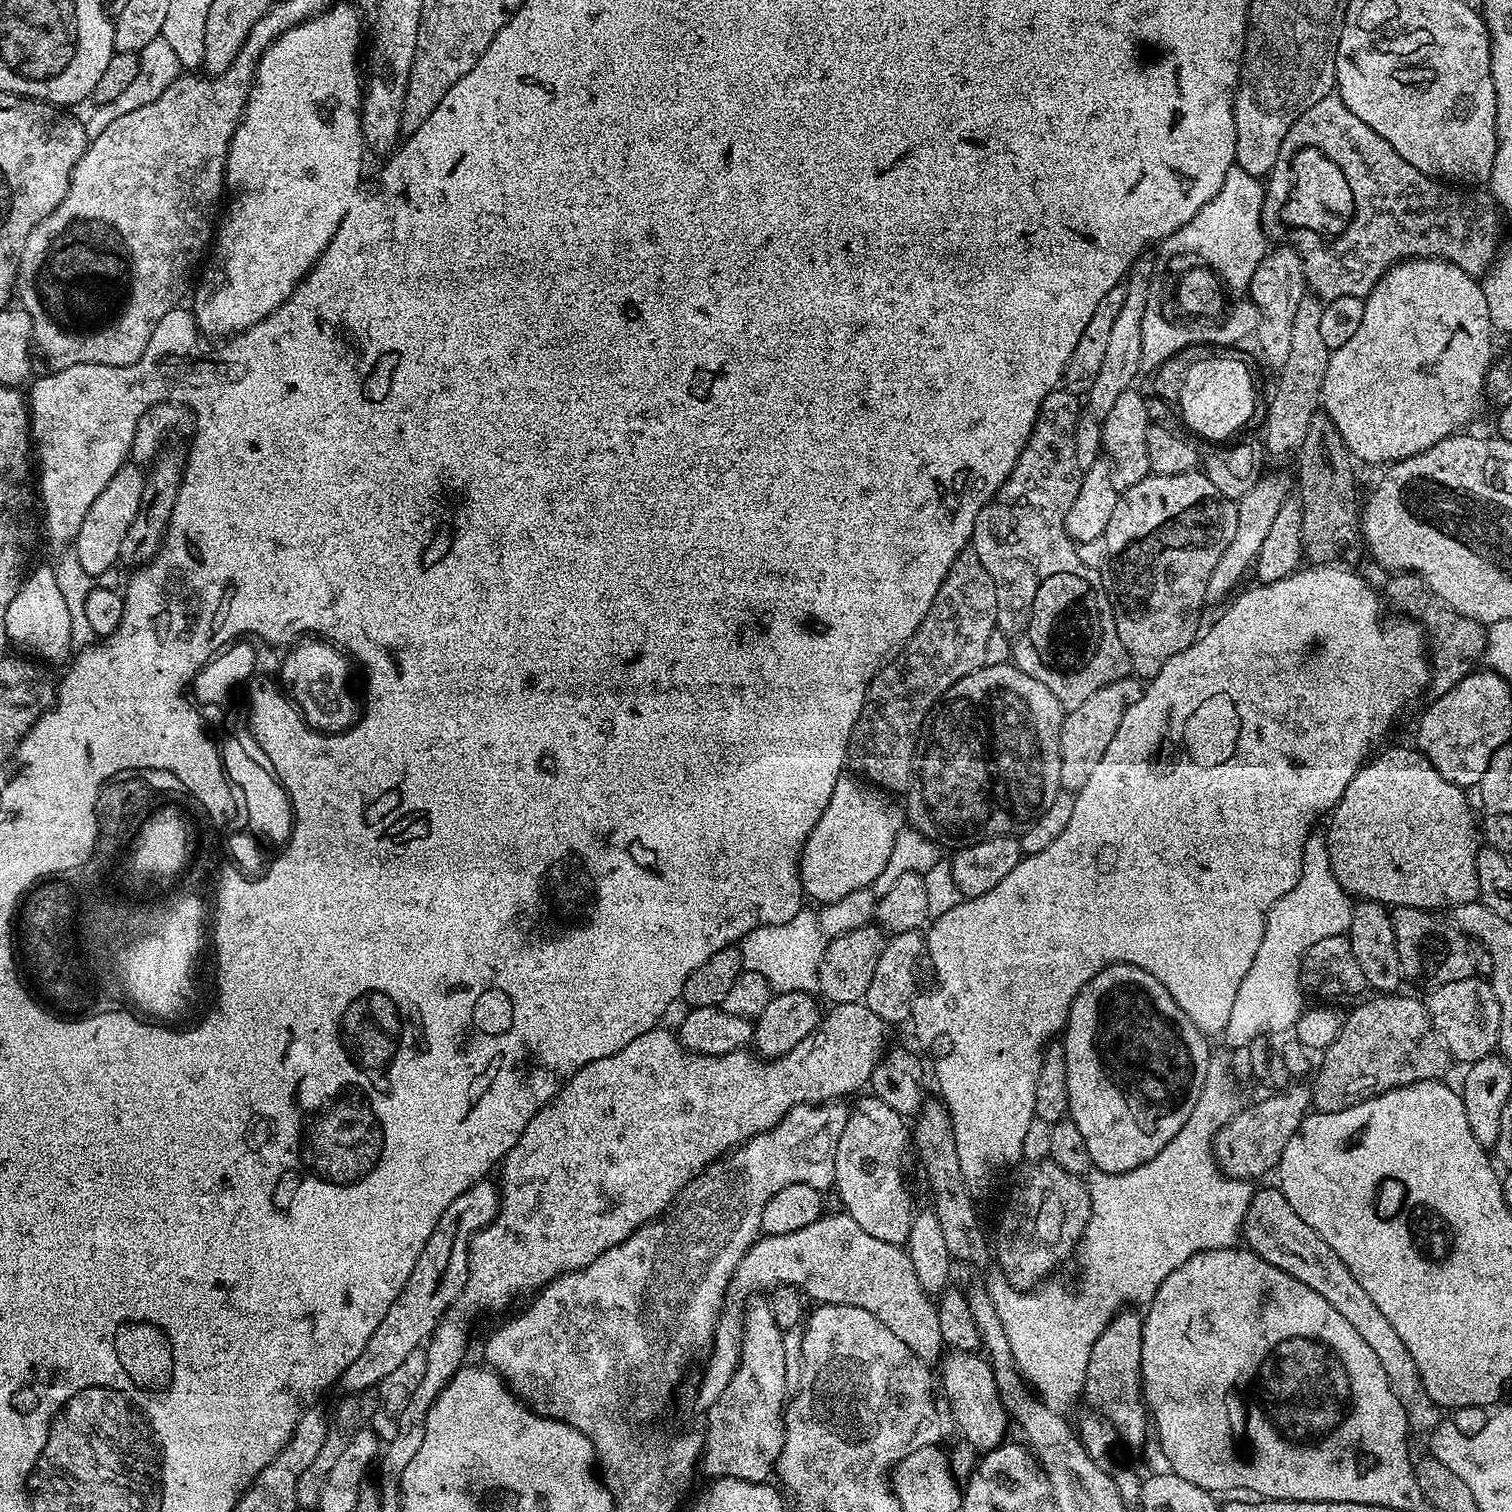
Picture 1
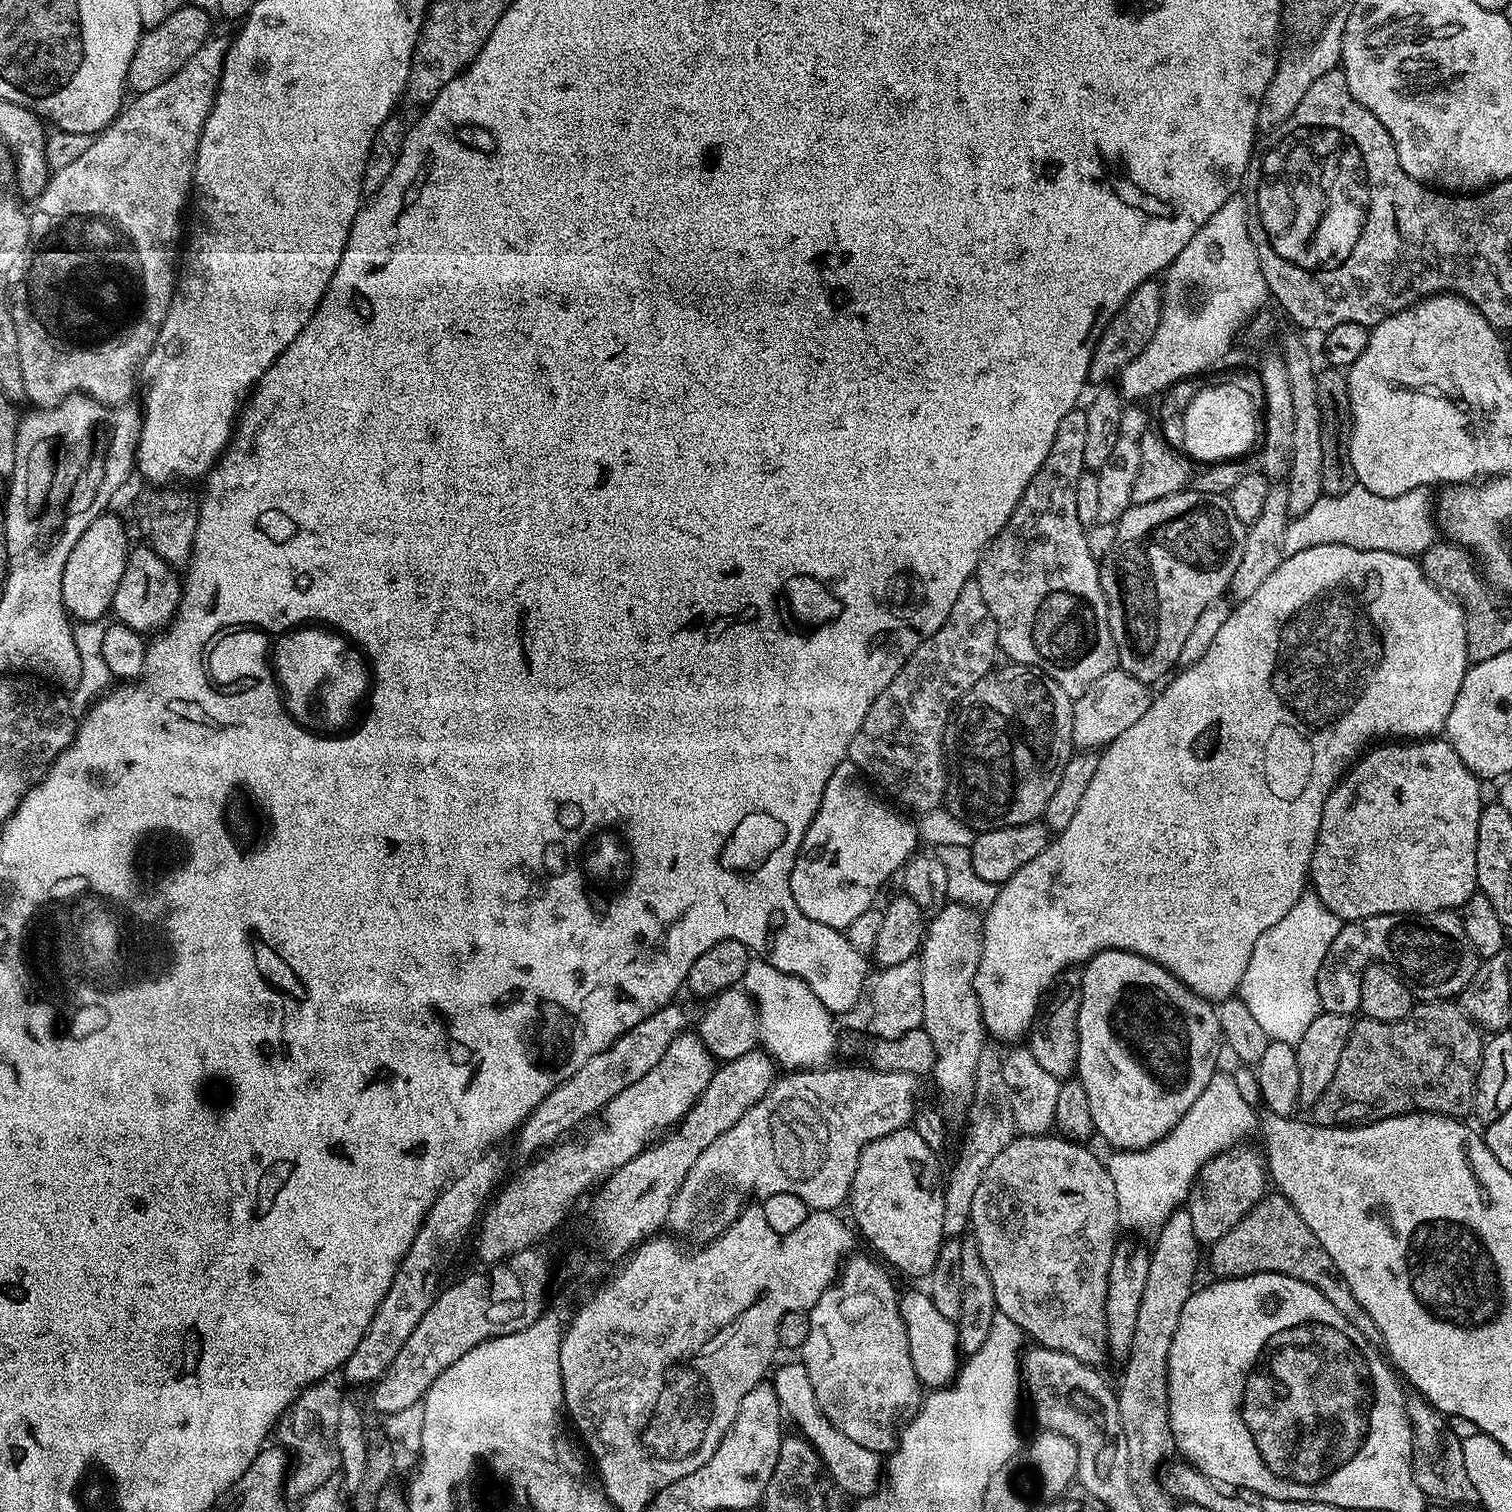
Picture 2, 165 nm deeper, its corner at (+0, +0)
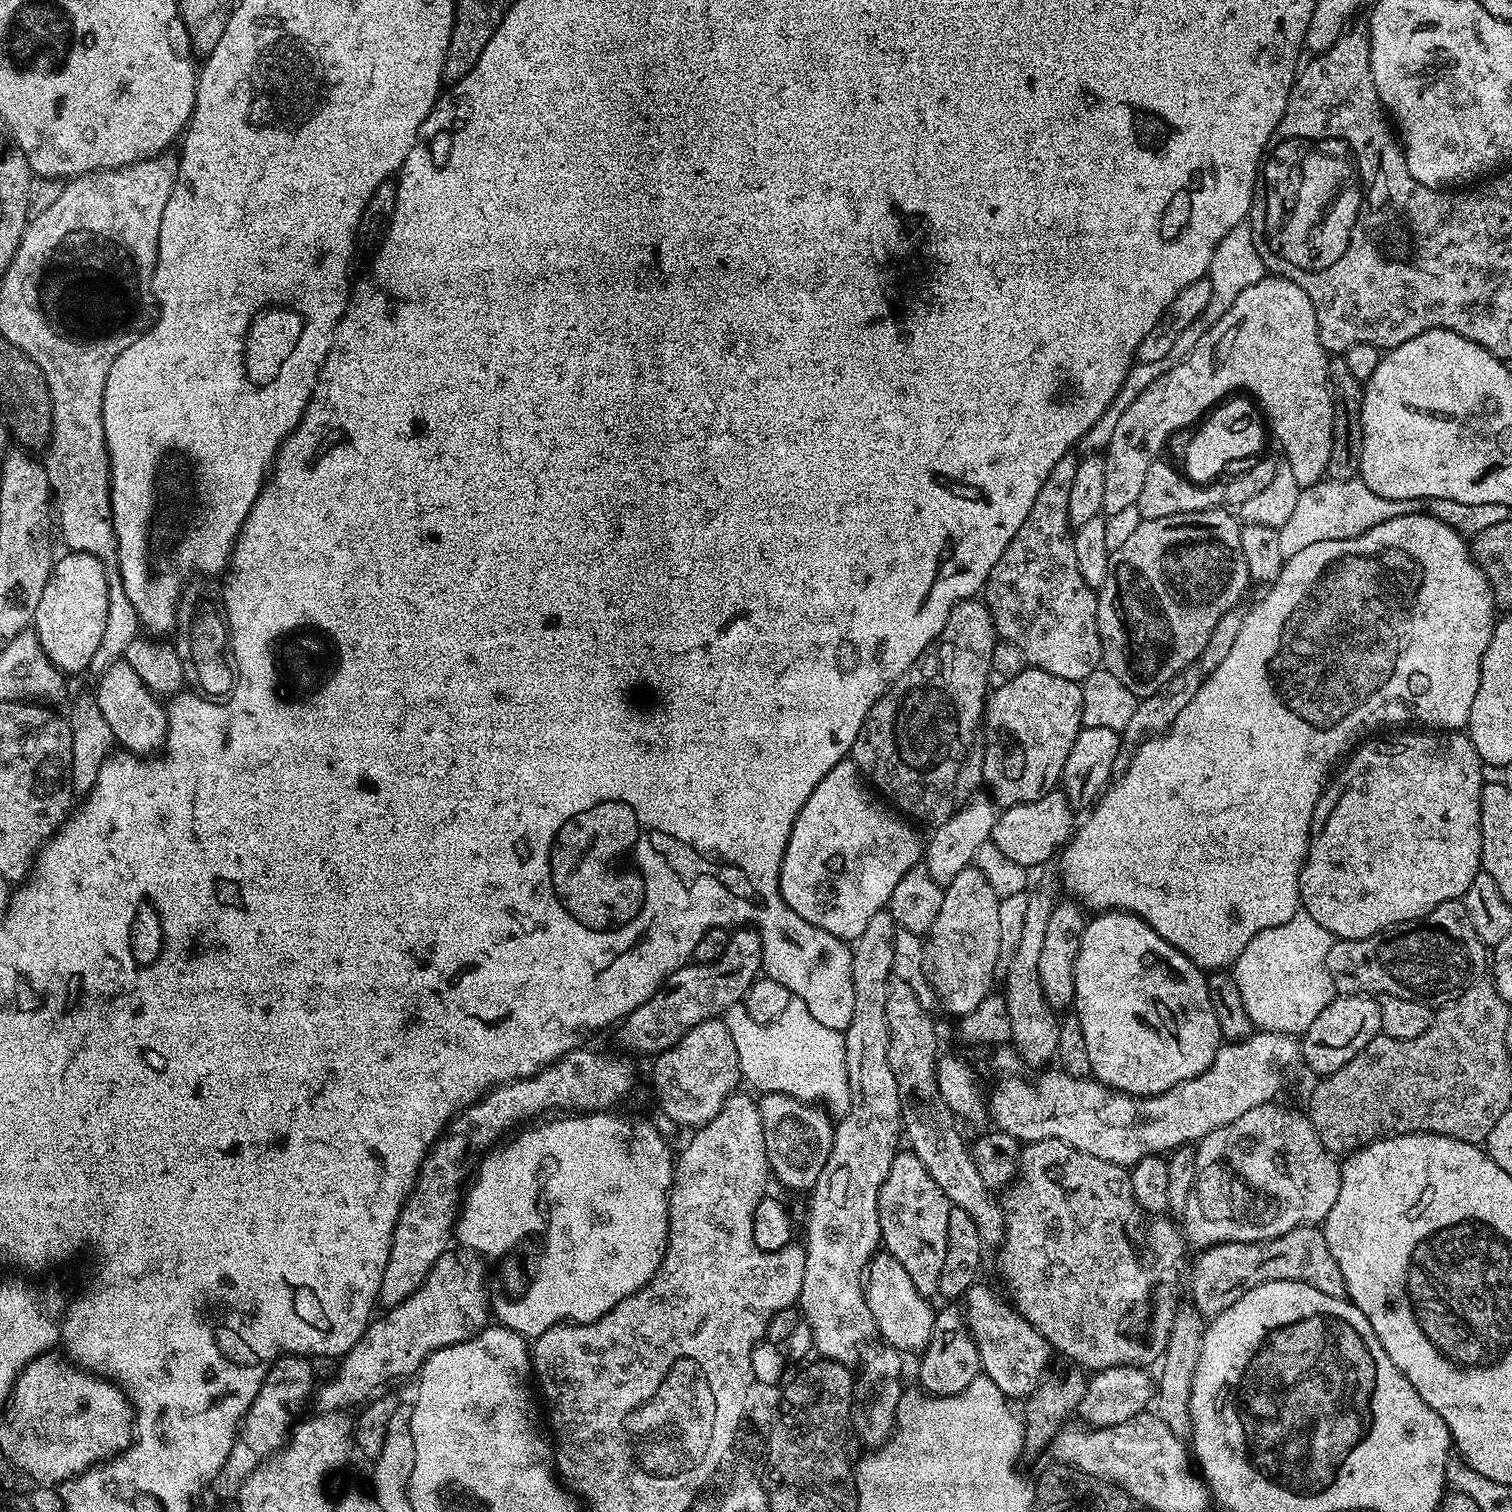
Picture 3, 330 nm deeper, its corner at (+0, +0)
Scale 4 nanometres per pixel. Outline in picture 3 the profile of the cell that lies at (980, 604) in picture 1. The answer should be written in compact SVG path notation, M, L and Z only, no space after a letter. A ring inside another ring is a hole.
M983 599L958 601L954 610L950 610L950 618L946 618L946 626L942 626L942 634L938 634L938 638L922 650L920 657L896 679L888 692L876 700L864 720L850 759L885 801L893 800L888 802L913 821L925 820L929 826L935 826L947 820L954 811L955 778L982 720L984 702L990 691L988 675L992 672L996 644L996 627Z

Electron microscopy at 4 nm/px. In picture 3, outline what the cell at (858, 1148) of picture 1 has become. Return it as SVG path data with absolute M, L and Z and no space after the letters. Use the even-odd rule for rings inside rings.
M910 1150L897 1151L894 1162L890 1166L890 1174L886 1174L886 1182L882 1182L878 1194L878 1222L880 1223L880 1239L883 1247L906 1269L906 1274L918 1286L918 1294L932 1298L940 1291L939 1279L942 1278L942 1265L946 1263L946 1222L950 1218L953 1205L948 1203L944 1189L934 1182L930 1170L922 1166L922 1162Z

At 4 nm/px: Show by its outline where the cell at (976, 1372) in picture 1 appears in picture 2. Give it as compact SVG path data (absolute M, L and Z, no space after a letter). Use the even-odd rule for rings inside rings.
M927 1291L908 1292L899 1297L900 1317L906 1328L906 1342L910 1348L910 1362L914 1362L914 1374L925 1389L947 1388L958 1371L959 1334L957 1321L945 1318L928 1297Z

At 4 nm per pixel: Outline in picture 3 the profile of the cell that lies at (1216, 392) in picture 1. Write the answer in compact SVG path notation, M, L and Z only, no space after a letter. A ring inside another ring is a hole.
M1225 399L1219 406L1213 407L1192 432L1190 446L1186 446L1182 457L1184 475L1196 484L1211 484L1219 477L1216 476L1219 472L1227 473L1231 464L1251 461L1257 455L1255 452L1264 444L1264 428L1266 429L1265 421L1251 399Z

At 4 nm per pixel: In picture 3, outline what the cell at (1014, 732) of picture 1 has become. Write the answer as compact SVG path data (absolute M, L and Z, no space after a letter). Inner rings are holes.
M1024 666L1017 676L1009 678L989 691L984 702L982 735L985 738L985 761L982 767L983 787L997 809L1018 806L1022 802L1038 802L1060 784L1070 746L1082 727L1082 690L1075 680L1058 678L1041 668Z

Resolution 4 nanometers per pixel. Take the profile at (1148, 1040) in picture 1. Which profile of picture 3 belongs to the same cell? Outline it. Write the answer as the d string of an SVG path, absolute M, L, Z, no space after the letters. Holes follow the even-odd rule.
M1104 910L1087 921L1082 930L1082 942L1078 946L1078 958L1074 966L1074 1015L1080 1020L1082 1026L1082 1038L1086 1038L1086 1051L1090 1053L1090 1070L1092 1076L1100 1084L1115 1092L1128 1092L1131 1096L1157 1096L1198 1074L1202 1074L1212 1065L1222 1043L1218 1018L1214 1018L1214 1006L1210 1006L1210 990L1208 989L1208 977L1201 968L1186 954L1182 954L1166 938L1162 938L1142 918L1138 918L1133 912L1121 912L1119 910Z

